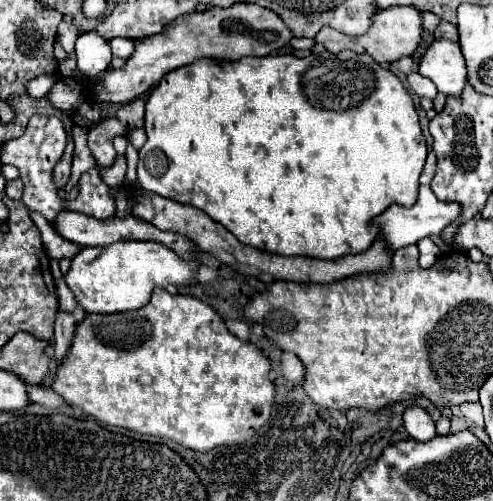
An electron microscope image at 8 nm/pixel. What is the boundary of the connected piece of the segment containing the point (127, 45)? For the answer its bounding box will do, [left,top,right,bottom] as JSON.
[110,37,134,59]

